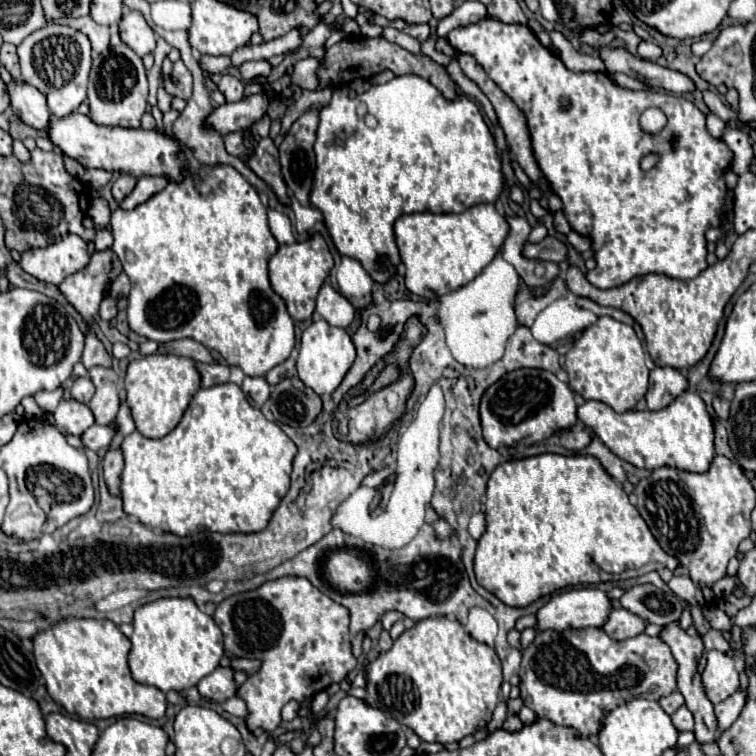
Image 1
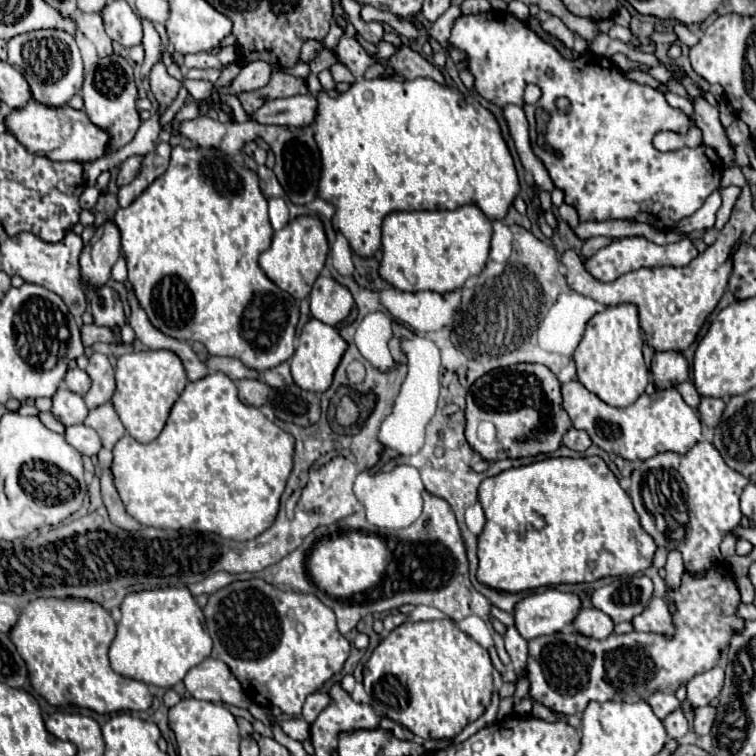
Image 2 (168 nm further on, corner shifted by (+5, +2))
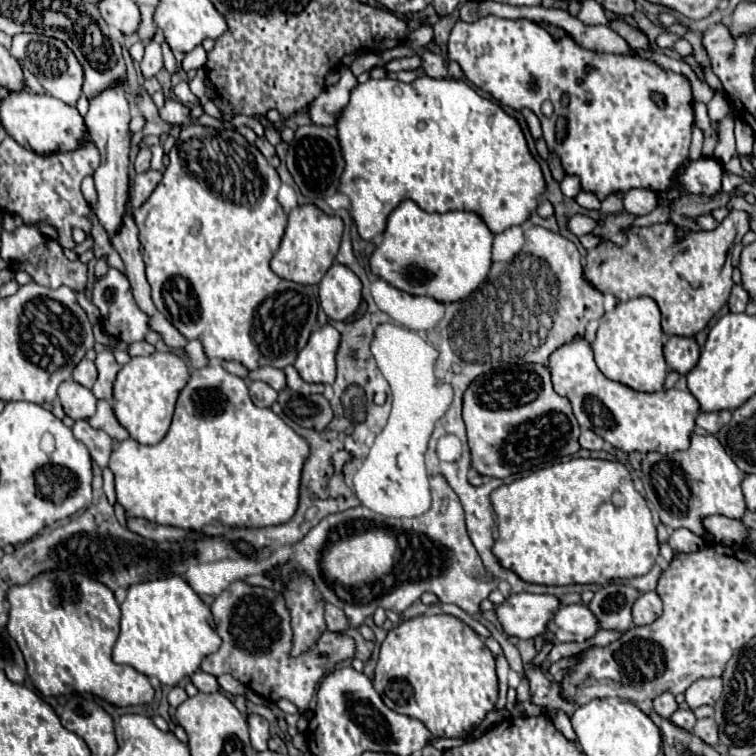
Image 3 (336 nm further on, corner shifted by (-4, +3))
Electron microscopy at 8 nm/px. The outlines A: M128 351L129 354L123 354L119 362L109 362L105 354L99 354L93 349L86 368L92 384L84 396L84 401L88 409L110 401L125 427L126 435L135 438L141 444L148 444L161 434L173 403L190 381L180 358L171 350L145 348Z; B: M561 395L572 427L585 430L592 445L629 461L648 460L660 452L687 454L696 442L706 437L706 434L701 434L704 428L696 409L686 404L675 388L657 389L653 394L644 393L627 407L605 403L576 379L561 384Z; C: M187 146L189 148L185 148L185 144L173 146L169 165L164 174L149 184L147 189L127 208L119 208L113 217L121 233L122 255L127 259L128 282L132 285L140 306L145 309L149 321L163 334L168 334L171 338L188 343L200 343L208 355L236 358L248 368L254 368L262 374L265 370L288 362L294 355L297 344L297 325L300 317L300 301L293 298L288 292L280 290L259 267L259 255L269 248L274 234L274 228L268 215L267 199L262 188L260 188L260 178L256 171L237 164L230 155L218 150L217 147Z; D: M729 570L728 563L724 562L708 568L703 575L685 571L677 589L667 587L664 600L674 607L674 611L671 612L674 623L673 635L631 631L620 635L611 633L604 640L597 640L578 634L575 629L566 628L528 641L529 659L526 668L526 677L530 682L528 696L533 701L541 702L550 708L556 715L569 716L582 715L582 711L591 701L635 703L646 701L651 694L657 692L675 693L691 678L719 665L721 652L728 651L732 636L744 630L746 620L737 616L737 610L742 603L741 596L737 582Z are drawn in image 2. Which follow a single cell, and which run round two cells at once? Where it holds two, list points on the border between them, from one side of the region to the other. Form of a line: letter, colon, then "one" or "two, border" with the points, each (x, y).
A: two, border (114, 362), (115, 387), (110, 401)
B: one
C: one
D: one

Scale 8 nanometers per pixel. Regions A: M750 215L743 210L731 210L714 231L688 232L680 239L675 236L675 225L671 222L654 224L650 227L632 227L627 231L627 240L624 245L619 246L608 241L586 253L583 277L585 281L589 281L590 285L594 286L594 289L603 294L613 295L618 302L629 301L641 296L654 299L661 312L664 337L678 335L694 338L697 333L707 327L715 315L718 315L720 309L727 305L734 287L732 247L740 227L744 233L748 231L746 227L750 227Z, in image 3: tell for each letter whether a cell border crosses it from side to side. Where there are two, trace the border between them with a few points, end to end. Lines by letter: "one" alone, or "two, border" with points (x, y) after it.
A: one

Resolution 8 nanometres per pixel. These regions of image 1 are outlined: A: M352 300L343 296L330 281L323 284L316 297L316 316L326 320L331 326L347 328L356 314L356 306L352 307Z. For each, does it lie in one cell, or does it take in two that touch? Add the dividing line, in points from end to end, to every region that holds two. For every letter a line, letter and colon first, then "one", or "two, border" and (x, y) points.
A: one

